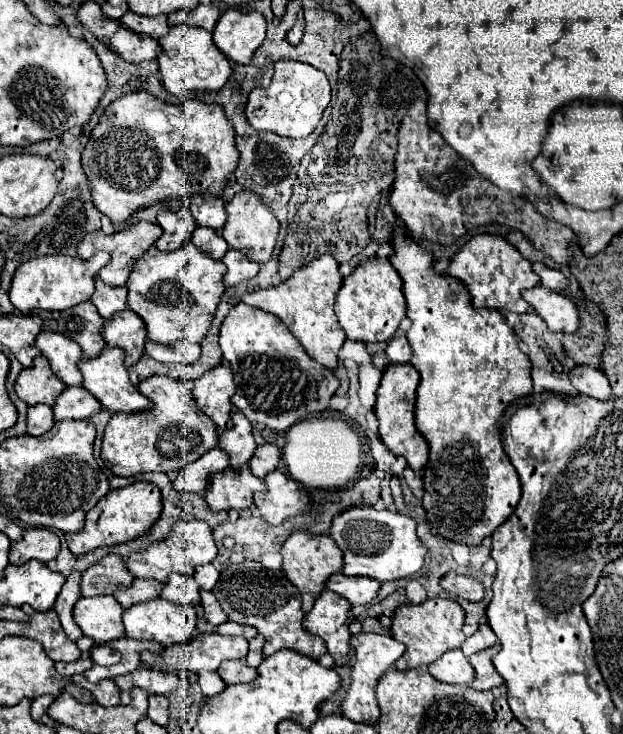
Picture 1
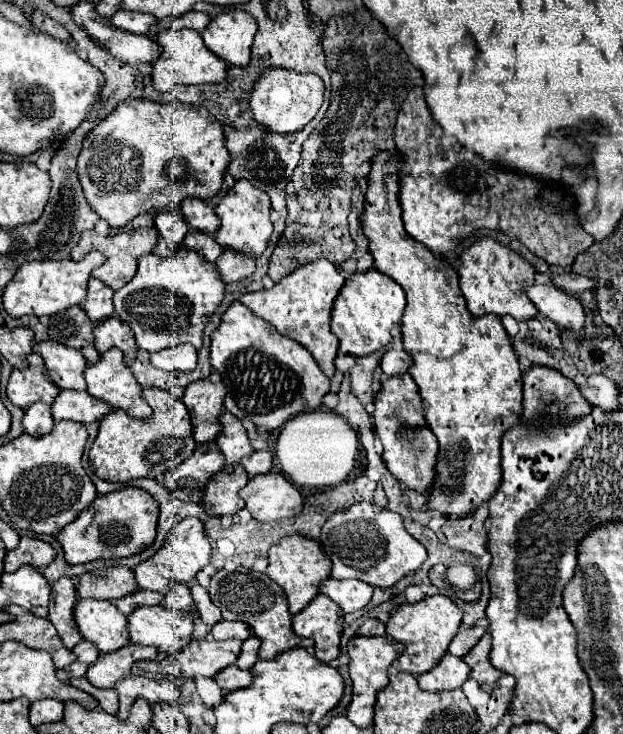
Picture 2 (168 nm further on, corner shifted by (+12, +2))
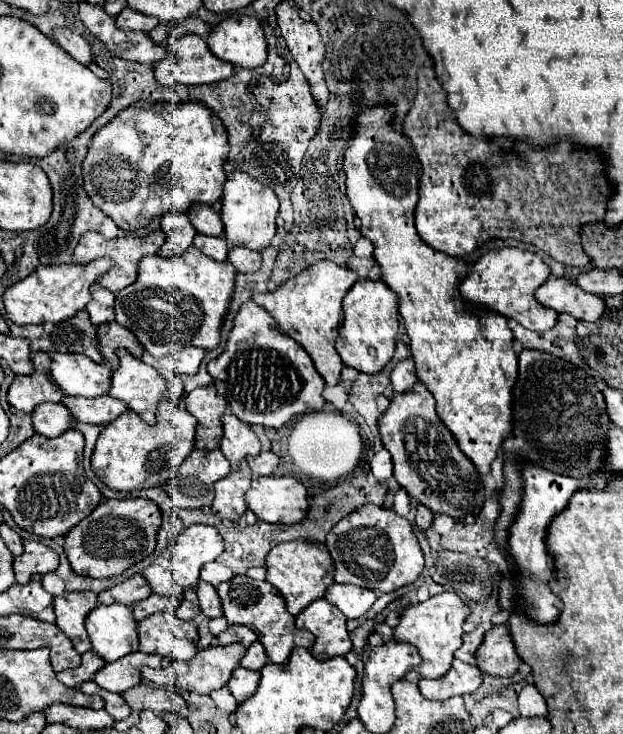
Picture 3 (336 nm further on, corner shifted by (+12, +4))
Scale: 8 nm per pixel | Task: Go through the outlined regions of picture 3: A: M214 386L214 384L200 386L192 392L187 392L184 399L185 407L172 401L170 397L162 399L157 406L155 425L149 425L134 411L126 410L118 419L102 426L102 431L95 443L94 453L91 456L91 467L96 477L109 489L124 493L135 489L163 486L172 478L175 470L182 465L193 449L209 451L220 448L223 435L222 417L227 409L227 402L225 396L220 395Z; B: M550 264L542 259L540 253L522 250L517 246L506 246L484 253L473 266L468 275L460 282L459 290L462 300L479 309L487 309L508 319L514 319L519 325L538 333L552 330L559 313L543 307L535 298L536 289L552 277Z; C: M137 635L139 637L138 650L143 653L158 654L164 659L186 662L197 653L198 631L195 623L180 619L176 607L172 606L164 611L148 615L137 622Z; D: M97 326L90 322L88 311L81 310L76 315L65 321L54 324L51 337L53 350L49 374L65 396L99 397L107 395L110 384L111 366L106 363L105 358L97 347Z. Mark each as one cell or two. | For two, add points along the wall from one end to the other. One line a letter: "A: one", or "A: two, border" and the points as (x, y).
A: two, border (185, 406), (196, 420), (194, 432), (195, 447)
B: one
C: one
D: two, border (53, 350), (78, 352), (96, 362), (105, 363)

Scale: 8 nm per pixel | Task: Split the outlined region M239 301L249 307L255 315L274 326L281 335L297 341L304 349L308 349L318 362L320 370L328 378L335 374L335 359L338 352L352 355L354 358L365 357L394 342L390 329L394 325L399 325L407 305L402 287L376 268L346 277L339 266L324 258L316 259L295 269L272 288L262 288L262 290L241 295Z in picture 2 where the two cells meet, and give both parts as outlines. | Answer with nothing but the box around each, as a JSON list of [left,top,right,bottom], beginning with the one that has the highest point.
[[239,258,347,378],[331,268,406,357]]

